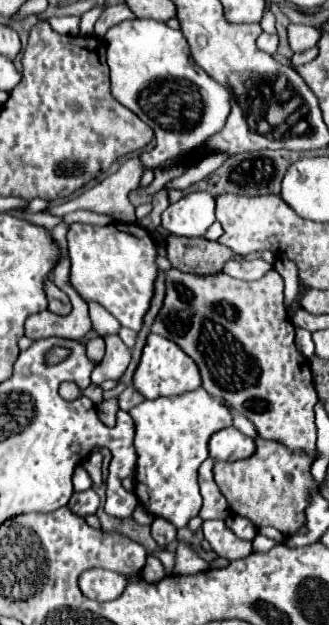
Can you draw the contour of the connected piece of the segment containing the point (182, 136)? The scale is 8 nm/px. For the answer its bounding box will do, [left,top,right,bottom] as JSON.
[104,20,232,170]

